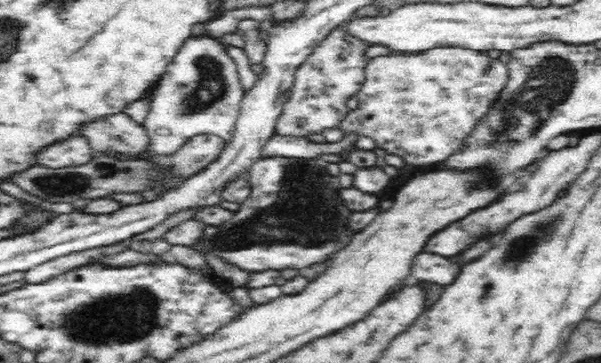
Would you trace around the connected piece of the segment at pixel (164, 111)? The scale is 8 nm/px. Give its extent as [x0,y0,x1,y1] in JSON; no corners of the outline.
[108,35,246,160]

